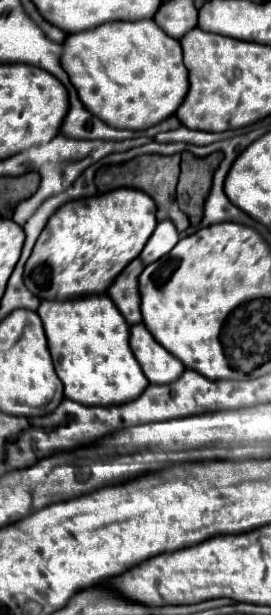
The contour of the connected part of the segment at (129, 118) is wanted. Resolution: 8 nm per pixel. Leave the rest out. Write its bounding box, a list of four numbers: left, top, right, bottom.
[61,20,189,130]

